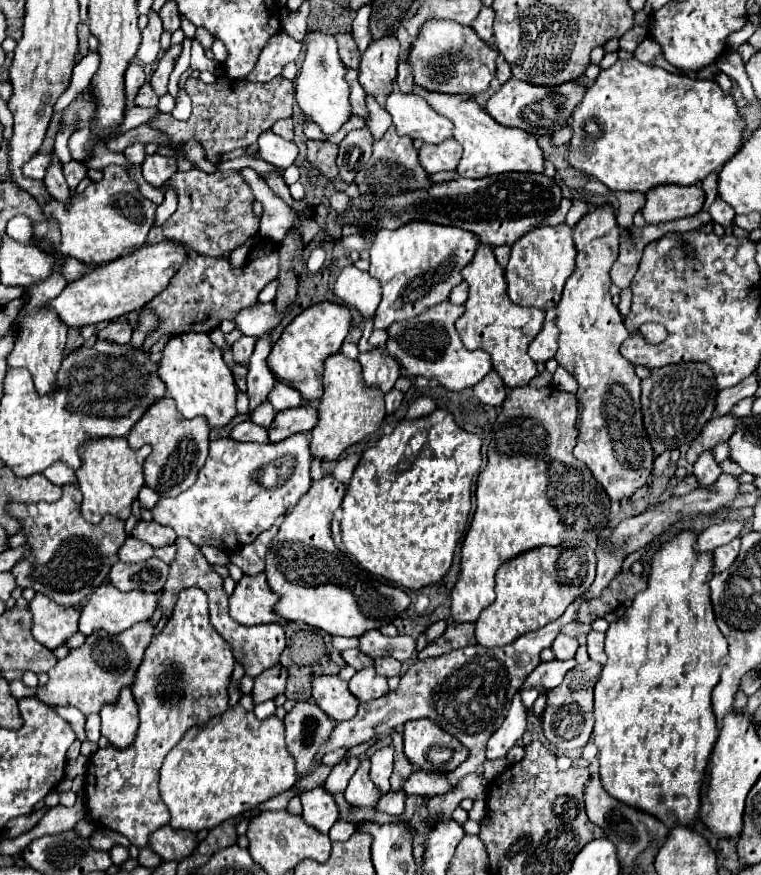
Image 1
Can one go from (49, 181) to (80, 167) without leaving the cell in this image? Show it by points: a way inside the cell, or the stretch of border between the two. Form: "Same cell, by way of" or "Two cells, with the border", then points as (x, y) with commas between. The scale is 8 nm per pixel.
Two cells, with the border (63, 164), (63, 173), (66, 177), (66, 182), (68, 183), (68, 186), (70, 187), (70, 190), (72, 192)

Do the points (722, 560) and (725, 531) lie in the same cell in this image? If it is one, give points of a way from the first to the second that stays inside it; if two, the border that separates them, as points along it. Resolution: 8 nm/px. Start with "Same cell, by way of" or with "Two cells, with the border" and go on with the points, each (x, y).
Two cells, with the border (713, 552), (716, 548), (728, 544), (728, 542), (739, 537)

